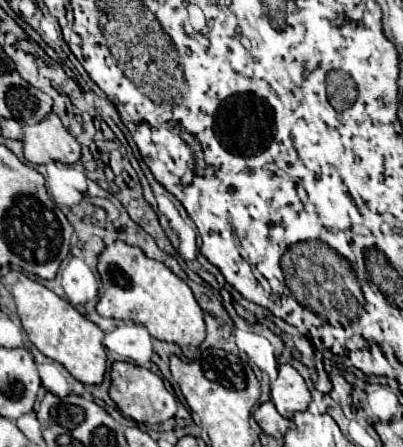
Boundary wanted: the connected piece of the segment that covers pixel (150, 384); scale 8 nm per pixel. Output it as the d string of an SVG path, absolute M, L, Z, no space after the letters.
M114 363L112 365L112 385L110 385L110 397L112 401L118 405L118 409L124 413L124 417L130 417L134 419L136 423L144 423L144 425L162 425L166 423L168 419L174 417L176 413L176 399L174 395L164 387L164 381L144 369L144 367L138 367L134 363Z

